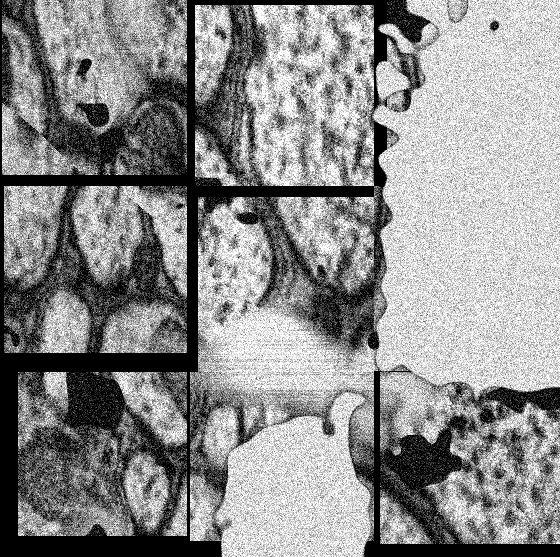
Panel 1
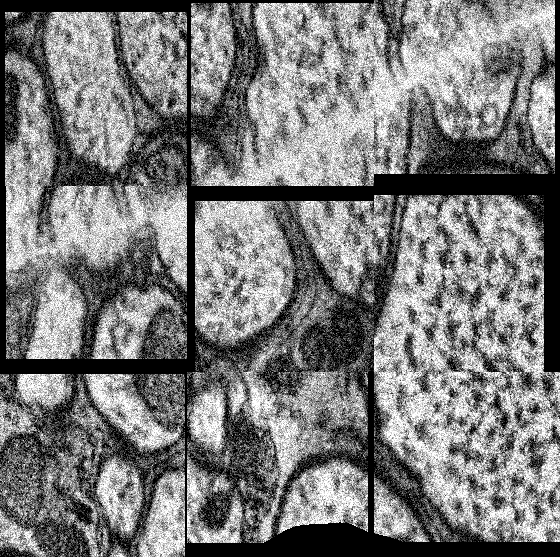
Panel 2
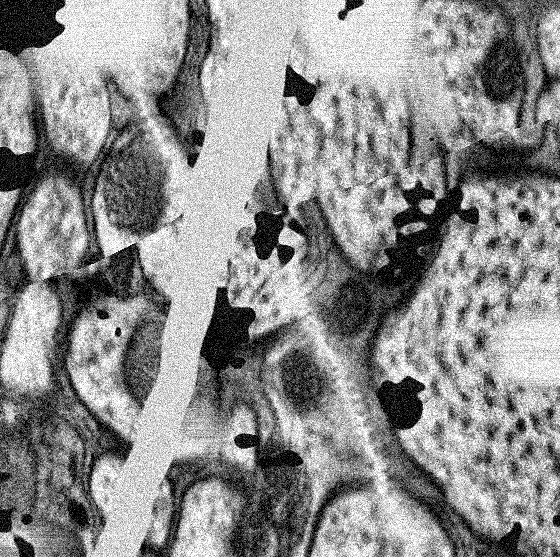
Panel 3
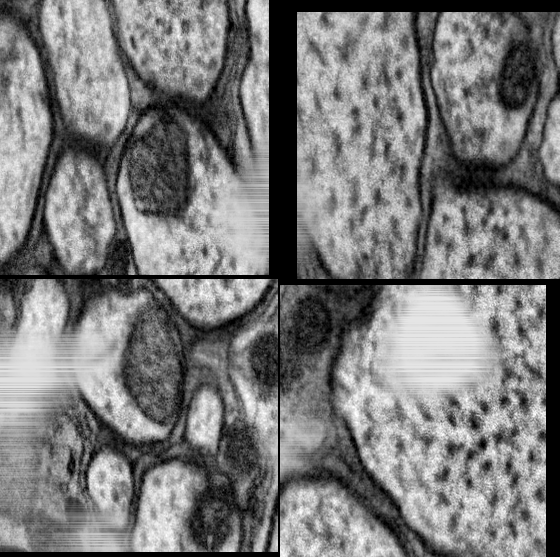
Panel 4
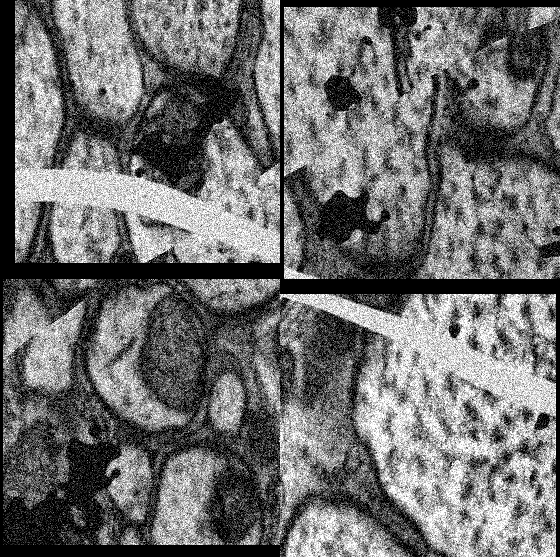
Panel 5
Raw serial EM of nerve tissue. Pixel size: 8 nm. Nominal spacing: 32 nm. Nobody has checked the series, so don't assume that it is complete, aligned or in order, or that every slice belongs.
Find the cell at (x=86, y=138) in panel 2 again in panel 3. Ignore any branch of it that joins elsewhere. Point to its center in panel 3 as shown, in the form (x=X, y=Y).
(x=78, y=113)

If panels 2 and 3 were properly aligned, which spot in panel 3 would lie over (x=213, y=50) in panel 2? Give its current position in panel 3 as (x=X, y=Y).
(x=171, y=29)

